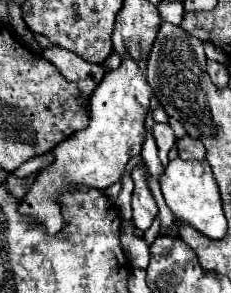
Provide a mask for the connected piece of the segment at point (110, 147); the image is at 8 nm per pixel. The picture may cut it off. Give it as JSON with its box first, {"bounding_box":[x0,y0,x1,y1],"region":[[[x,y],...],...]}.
{"bounding_box":[19,55,153,235],"region":[[[123,55],[121,65],[105,73],[105,77],[97,85],[89,101],[91,115],[87,129],[77,131],[75,135],[71,135],[69,139],[65,139],[55,147],[53,165],[41,171],[35,185],[19,205],[19,211],[37,217],[37,221],[45,225],[49,235],[59,233],[63,227],[61,205],[57,203],[57,195],[65,191],[73,191],[71,183],[87,185],[95,189],[107,189],[109,185],[121,179],[129,159],[141,153],[141,145],[145,143],[145,135],[147,135],[145,117],[149,113],[149,101],[153,95],[145,71],[147,71],[145,59],[143,63],[139,63]]]}

